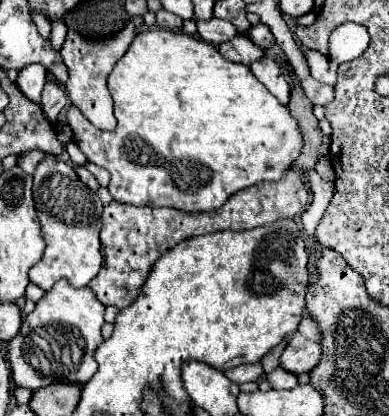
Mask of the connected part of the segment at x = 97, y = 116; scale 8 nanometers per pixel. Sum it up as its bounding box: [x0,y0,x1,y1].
[60,21,136,131]

